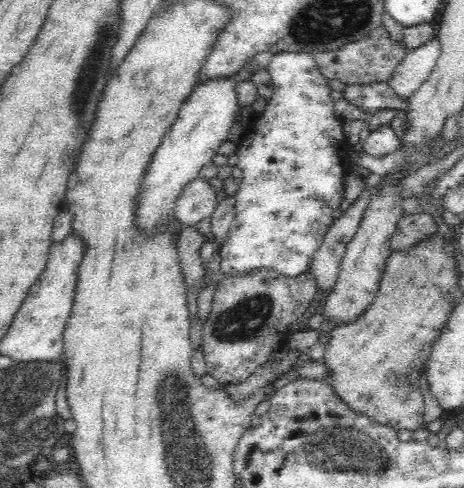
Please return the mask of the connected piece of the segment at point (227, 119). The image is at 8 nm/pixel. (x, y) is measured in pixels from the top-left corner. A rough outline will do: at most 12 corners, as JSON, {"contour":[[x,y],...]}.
{"contour":[[243,74],[197,84],[133,198],[143,236],[181,223],[182,188],[211,164],[240,110]]}

